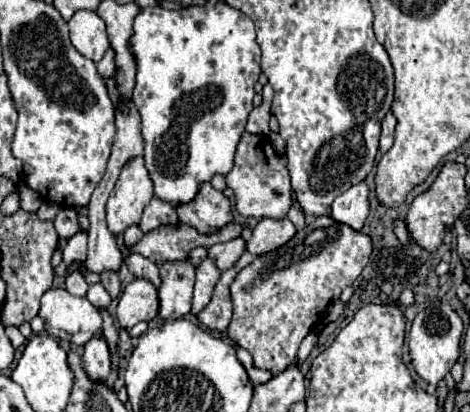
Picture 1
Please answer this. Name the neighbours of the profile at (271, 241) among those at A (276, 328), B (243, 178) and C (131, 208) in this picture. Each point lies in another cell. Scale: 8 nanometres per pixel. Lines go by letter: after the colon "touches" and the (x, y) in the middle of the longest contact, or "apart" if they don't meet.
A: touches (279, 246)
B: touches (273, 218)
C: apart

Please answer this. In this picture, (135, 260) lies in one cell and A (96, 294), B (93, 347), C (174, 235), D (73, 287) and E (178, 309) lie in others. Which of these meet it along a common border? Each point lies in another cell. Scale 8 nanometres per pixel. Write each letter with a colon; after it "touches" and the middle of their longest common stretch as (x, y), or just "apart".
A: apart
B: apart
C: touches (146, 257)
D: apart
E: touches (160, 276)

